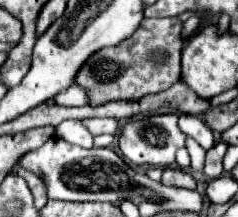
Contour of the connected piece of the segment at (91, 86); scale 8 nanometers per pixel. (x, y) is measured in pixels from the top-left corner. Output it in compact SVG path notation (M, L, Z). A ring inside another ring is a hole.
M145 18L137 32L115 48L103 48L79 70L75 84L85 86L91 106L109 100L139 100L145 94L163 92L181 78L181 20Z

